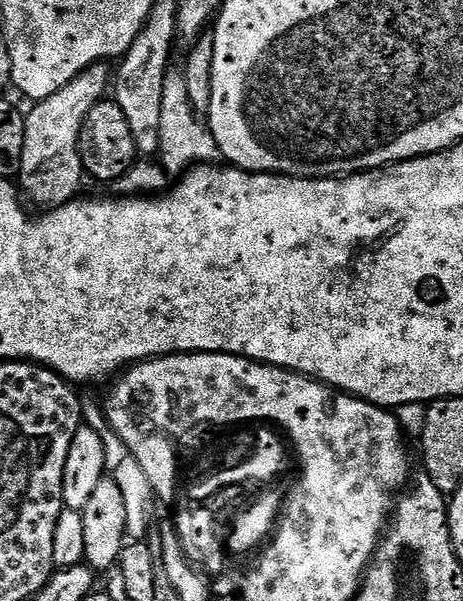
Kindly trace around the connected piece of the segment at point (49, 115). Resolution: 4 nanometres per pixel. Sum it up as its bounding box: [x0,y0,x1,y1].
[19,64,111,208]

